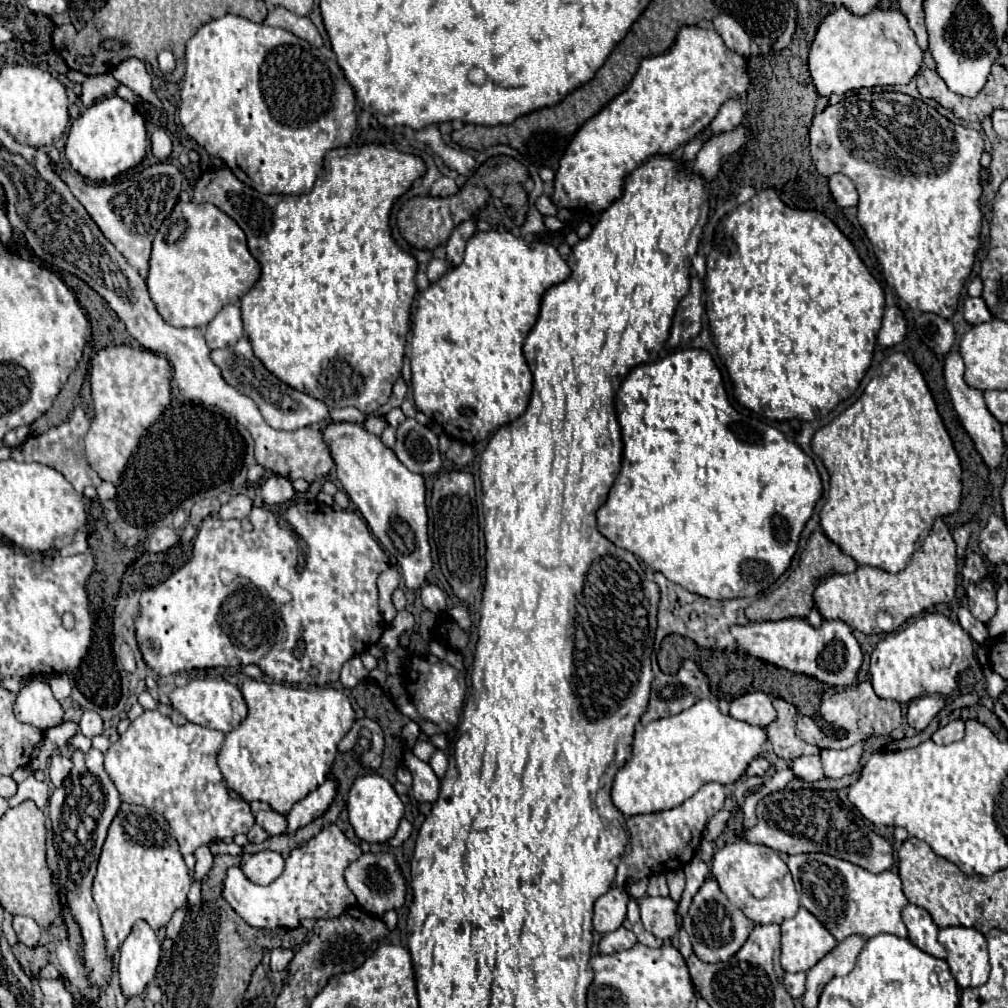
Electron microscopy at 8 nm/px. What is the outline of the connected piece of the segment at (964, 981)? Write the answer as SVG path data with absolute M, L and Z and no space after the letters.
M945 927L939 941L947 949L947 963L959 987L979 987L989 977L987 941L975 927Z

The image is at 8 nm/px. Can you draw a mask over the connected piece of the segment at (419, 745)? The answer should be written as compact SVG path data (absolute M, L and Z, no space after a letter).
M417 741L412 749L412 753L415 753L421 761L429 761L433 751L435 751L435 745L429 743L429 741Z

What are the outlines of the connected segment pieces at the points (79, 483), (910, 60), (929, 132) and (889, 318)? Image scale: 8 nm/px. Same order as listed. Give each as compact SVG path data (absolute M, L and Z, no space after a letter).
M75 407L71 419L63 421L57 427L51 427L49 431L41 433L39 437L29 437L25 443L21 443L19 447L15 447L11 451L11 459L15 461L37 461L43 465L49 465L57 471L61 471L65 475L65 479L79 491L83 493L83 487L93 485L99 487L101 485L101 477L89 467L87 459L85 459L85 447L83 447L83 437L89 429L89 419L85 415L85 411L81 407Z
M843 5L829 13L813 39L809 51L809 71L819 95L843 95L851 89L877 85L907 85L919 71L923 51L907 17L897 9L873 9L867 15L855 15Z
M879 91L879 97L865 97L865 95L853 93L853 95L847 95L843 101L835 103L835 105L827 105L821 113L817 113L813 117L813 123L809 127L809 137L811 137L811 157L813 157L817 171L827 178L836 173L843 173L855 183L857 193L859 193L857 219L859 219L861 227L865 229L865 233L867 233L867 237L873 245L873 251L875 251L879 263L883 265L883 277L885 277L887 285L891 289L895 289L895 293L911 309L937 313L939 317L953 317L957 303L959 303L961 289L963 289L965 281L969 279L969 275L973 271L975 251L979 247L979 231L981 231L979 199L981 199L981 193L983 193L979 159L981 159L981 153L983 153L983 137L975 129L967 129L967 127L951 123L947 117L939 115L937 109L929 107L927 103L917 101L917 99L913 99L905 93L897 93L897 91Z
M887 307L885 315L883 315L883 325L877 335L879 345L893 347L893 345L901 343L905 337L905 331L907 331L907 321L905 321L903 311L899 307Z

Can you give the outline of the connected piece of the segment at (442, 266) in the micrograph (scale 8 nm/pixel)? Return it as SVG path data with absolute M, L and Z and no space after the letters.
M435 257L435 259L429 263L429 267L427 267L427 279L429 279L431 283L435 283L441 275L447 273L447 269L449 269L449 263L445 261L445 257Z

